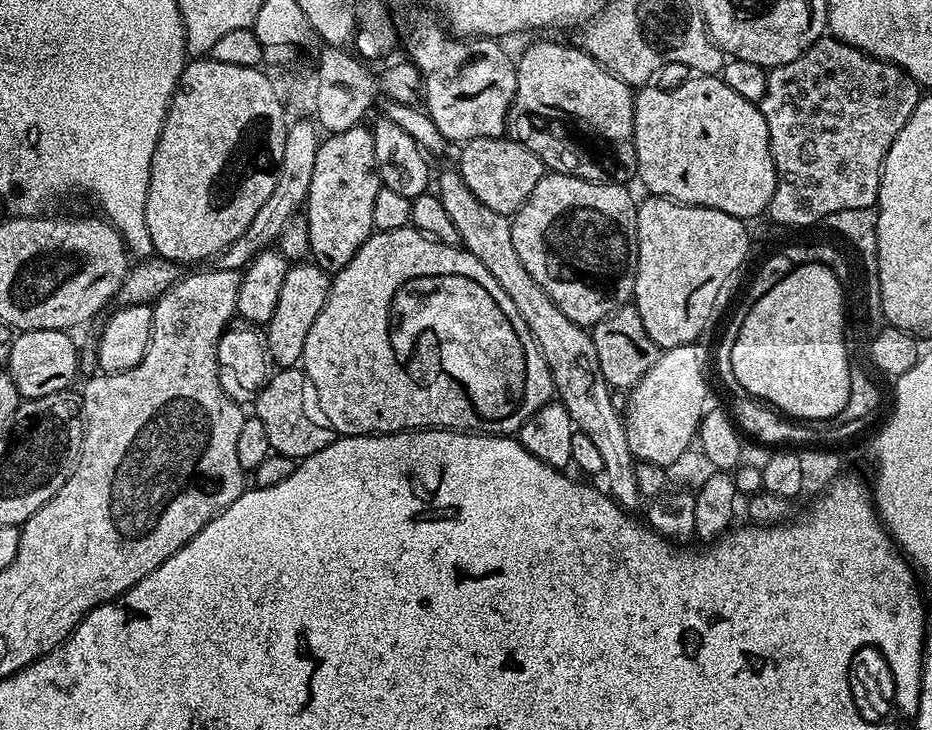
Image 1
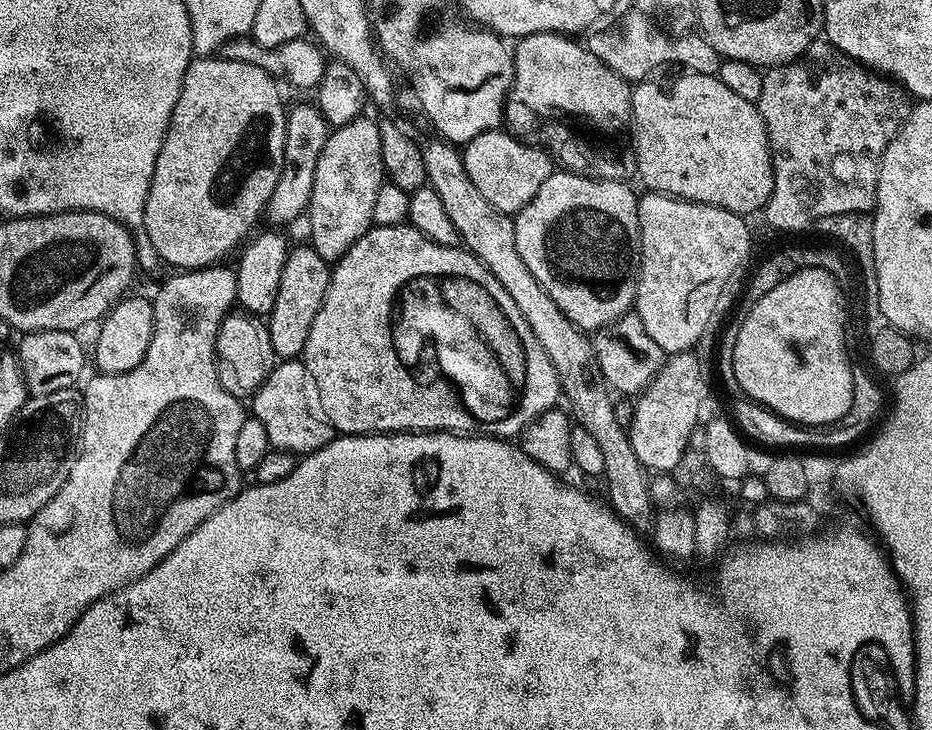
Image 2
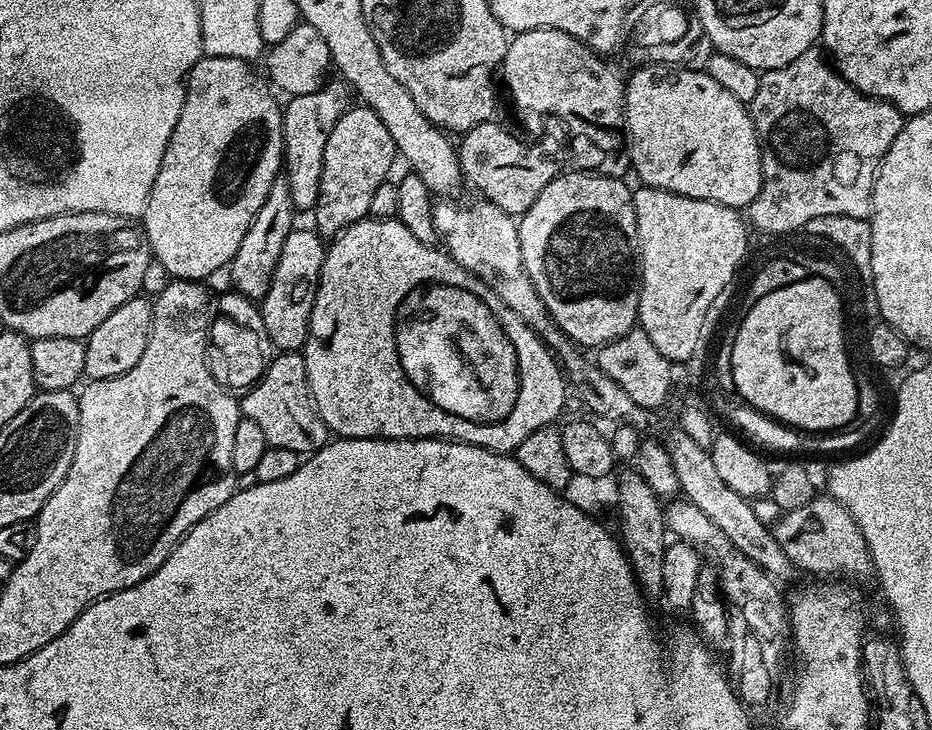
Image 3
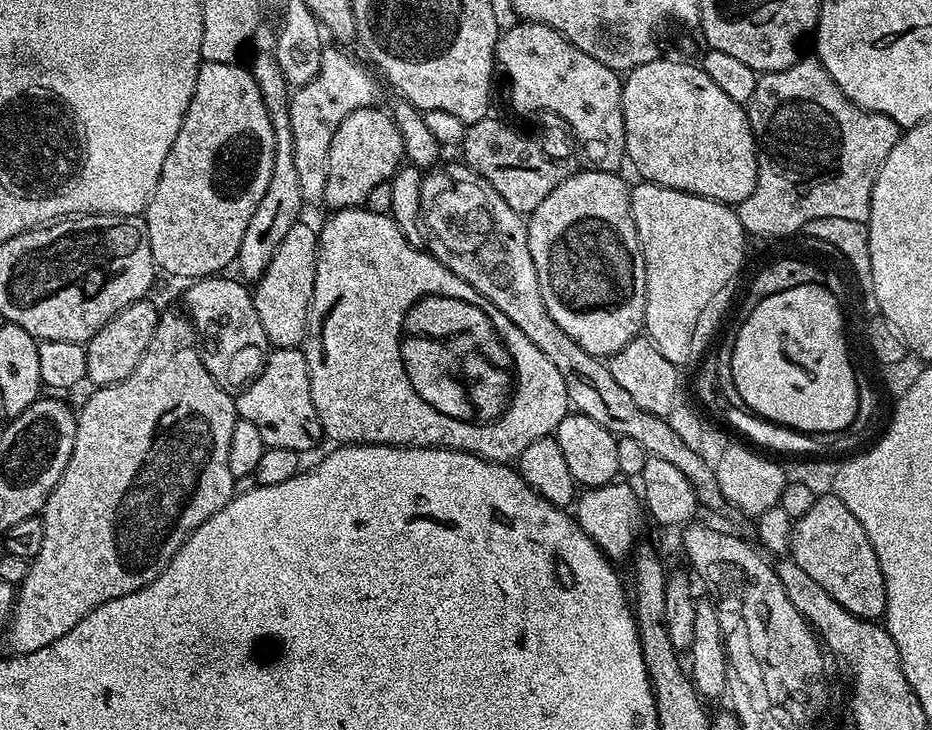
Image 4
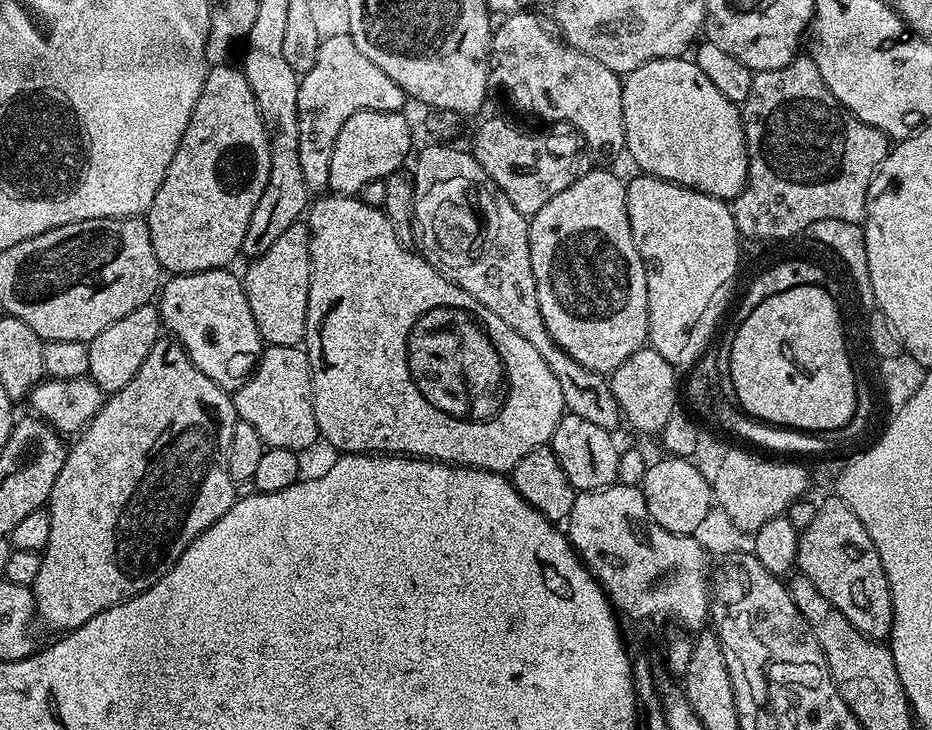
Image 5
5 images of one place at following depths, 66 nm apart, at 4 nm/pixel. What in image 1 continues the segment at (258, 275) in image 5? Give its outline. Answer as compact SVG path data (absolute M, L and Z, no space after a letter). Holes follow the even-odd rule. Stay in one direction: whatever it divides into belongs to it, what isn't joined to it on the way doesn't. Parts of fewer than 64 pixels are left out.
M296 262L289 267L282 282L282 291L278 293L278 307L274 309L274 318L266 326L268 355L273 365L291 368L304 359L306 334L314 326L314 318L322 314L322 306L328 297L330 287L329 273L314 262Z

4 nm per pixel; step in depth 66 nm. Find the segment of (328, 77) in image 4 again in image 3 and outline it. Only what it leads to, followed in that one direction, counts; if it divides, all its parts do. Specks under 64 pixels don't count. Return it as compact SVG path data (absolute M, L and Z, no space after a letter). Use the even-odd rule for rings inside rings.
M325 83L314 94L293 96L289 104L283 105L284 113L284 163L282 165L283 179L288 181L292 195L293 209L308 214L313 211L318 202L318 190L322 180L322 154L326 154L326 142L330 139L330 130L334 130L334 122L349 107L350 92L343 83Z

